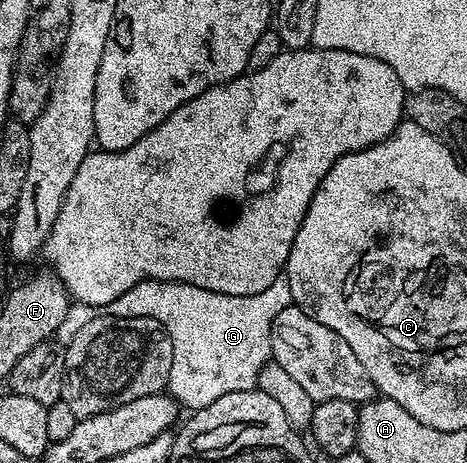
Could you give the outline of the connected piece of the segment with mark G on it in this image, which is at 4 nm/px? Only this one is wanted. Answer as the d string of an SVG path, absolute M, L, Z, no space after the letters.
M286 275L275 279L273 286L261 290L261 294L252 296L217 294L172 280L143 280L99 309L92 304L72 303L61 326L57 326L54 339L67 345L85 322L93 322L99 315L153 318L161 322L173 342L173 366L169 366L166 391L184 409L194 410L225 398L225 394L256 391L261 370L272 359L270 334L274 319L291 305Z

